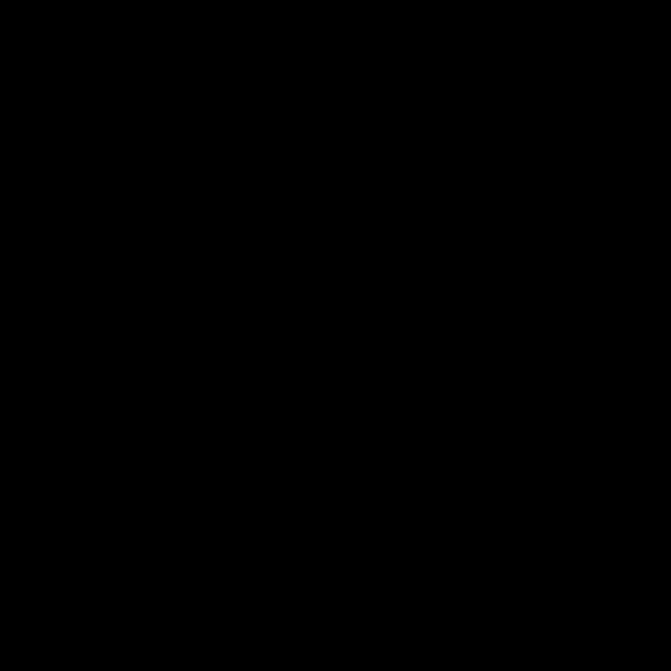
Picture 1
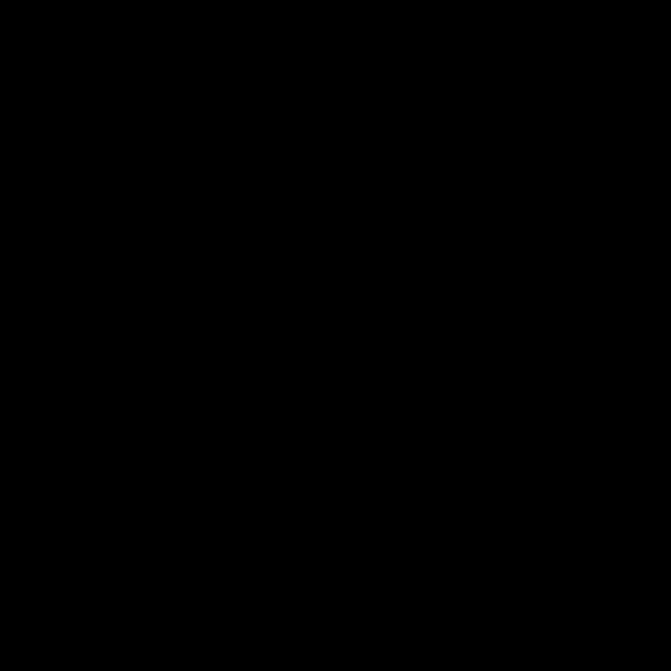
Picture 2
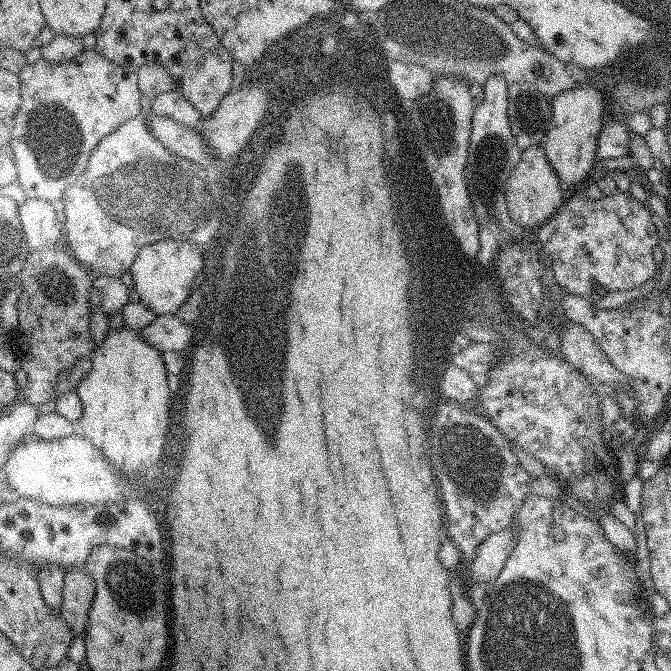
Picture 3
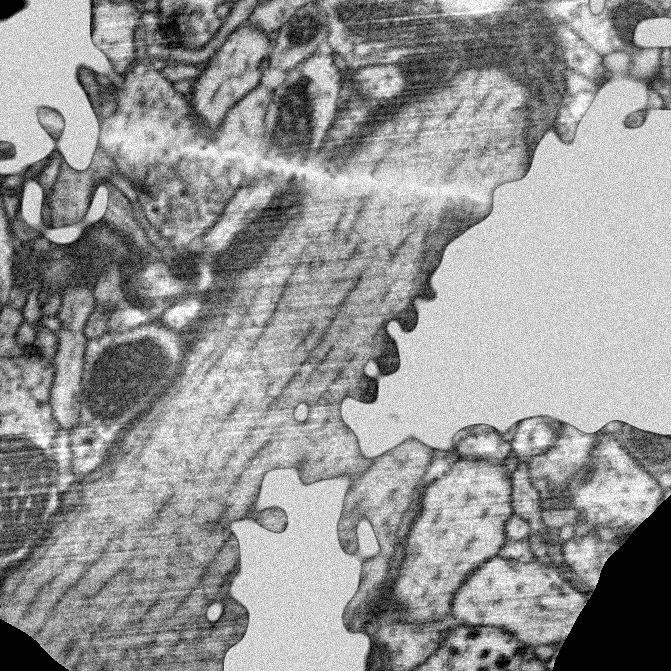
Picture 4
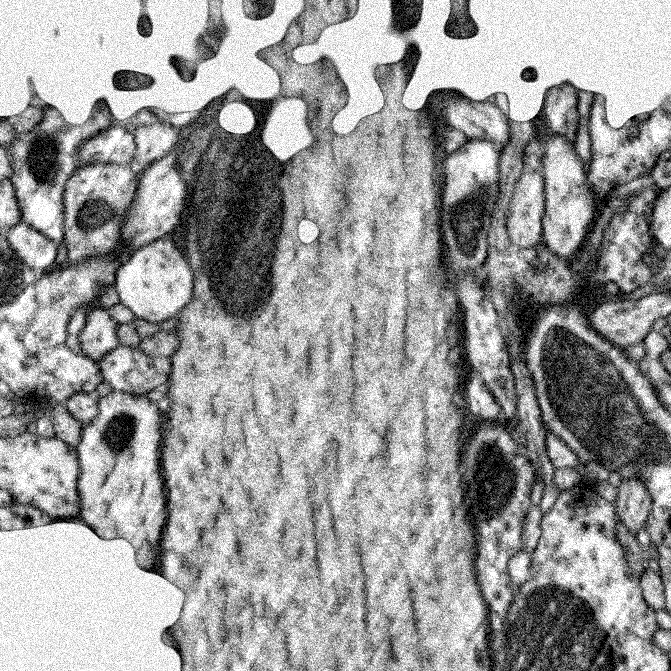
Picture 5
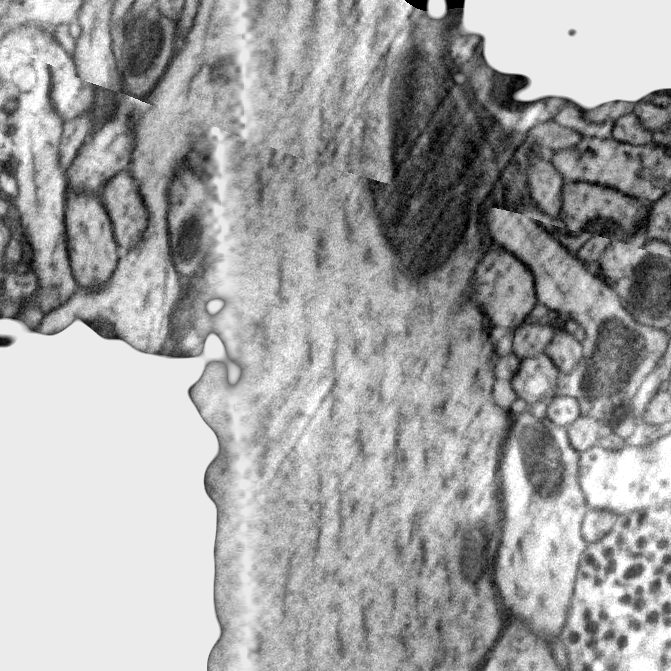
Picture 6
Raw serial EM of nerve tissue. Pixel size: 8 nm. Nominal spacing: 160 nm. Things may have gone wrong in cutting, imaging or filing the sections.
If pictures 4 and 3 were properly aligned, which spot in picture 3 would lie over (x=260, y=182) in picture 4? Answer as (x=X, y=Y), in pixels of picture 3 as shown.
(x=468, y=242)

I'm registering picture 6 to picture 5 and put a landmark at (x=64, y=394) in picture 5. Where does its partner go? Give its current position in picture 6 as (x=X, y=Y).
(x=593, y=393)

